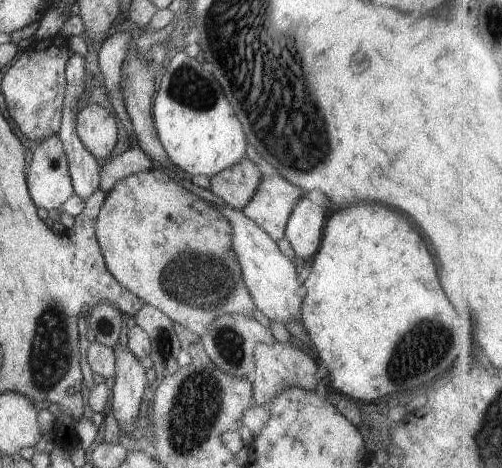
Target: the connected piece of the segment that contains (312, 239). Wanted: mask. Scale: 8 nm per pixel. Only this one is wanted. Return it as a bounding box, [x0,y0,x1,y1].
[284,196,323,260]

